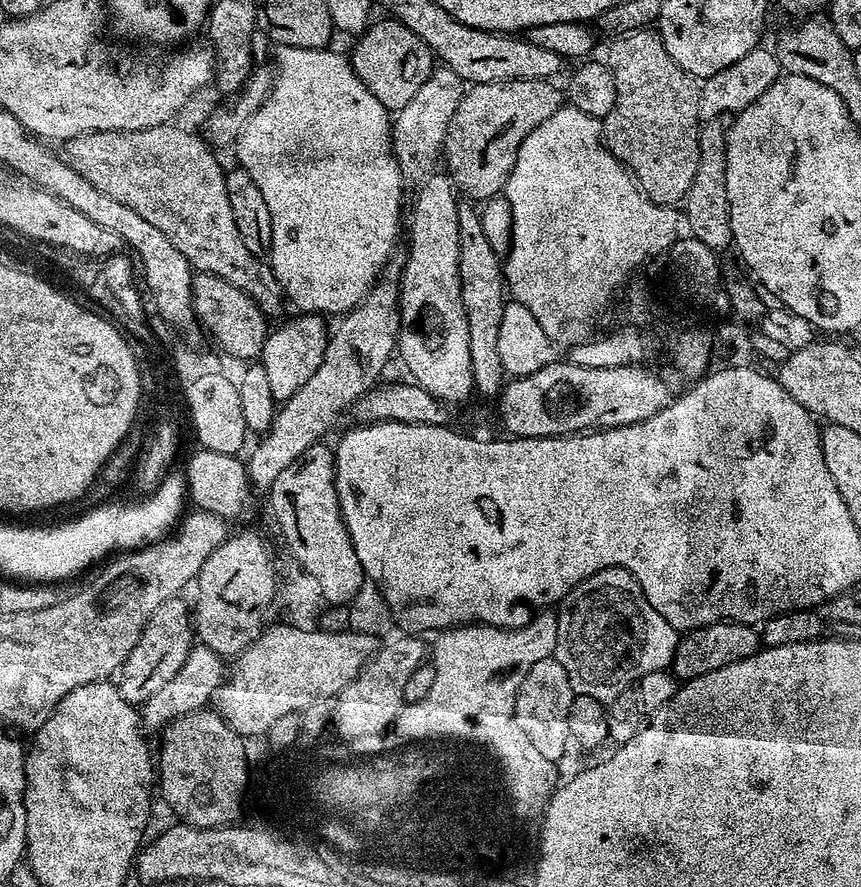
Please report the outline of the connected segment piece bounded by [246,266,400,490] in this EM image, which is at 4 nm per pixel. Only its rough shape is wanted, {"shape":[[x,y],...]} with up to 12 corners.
{"shape":[[385,267],[331,329],[318,370],[246,456],[253,489],[319,444],[397,351]]}

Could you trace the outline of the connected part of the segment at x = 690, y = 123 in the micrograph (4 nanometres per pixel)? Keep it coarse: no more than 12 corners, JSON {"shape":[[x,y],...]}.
{"shape":[[651,27],[611,41],[604,144],[677,205],[698,170],[697,81]]}

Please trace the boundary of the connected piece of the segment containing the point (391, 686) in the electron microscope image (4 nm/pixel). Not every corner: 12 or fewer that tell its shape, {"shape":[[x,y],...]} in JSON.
{"shape":[[419,635],[381,647],[334,698],[341,741],[394,724],[410,674],[425,663]]}

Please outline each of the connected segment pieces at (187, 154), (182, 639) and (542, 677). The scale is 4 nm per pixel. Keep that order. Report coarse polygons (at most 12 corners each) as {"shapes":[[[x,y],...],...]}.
{"shapes":[[[171,123],[62,155],[196,272],[273,318],[286,297],[238,235],[226,168]],[[162,602],[114,683],[144,705],[194,643],[189,605]],[[555,656],[520,677],[514,714],[542,758],[572,740],[570,678]]]}

